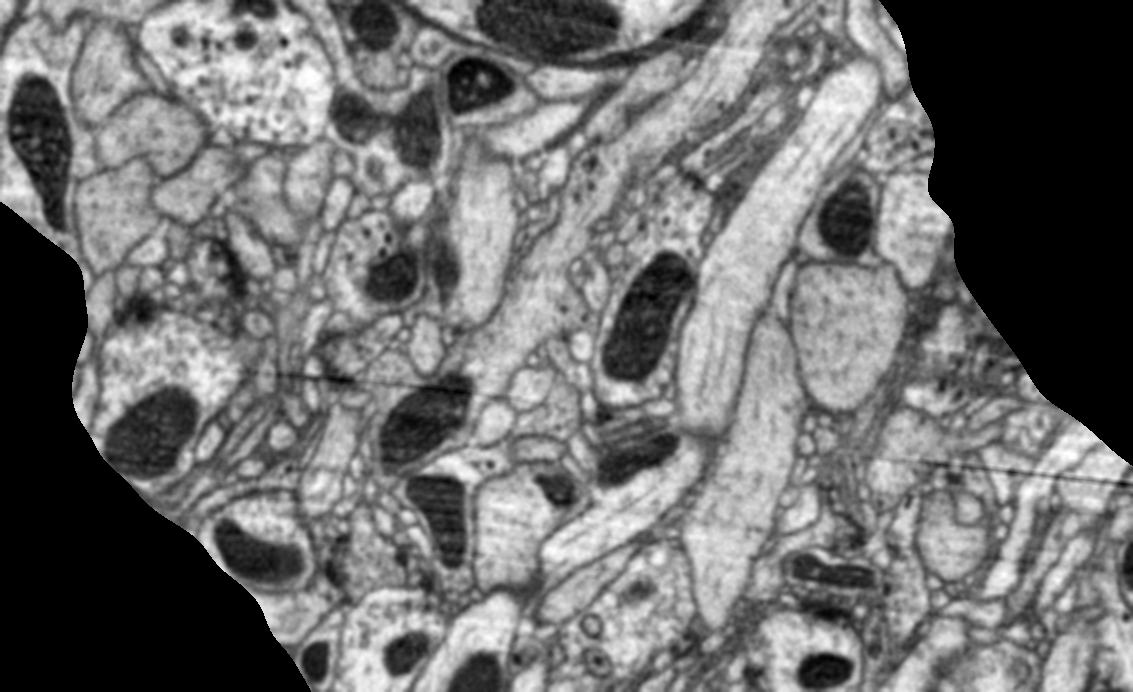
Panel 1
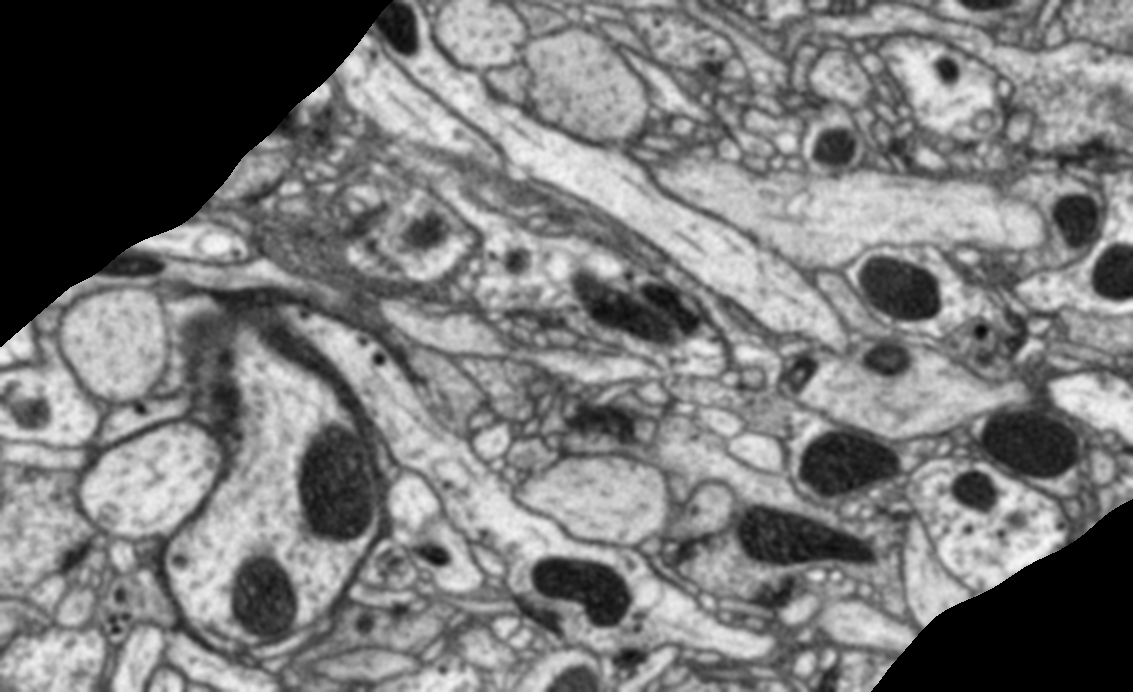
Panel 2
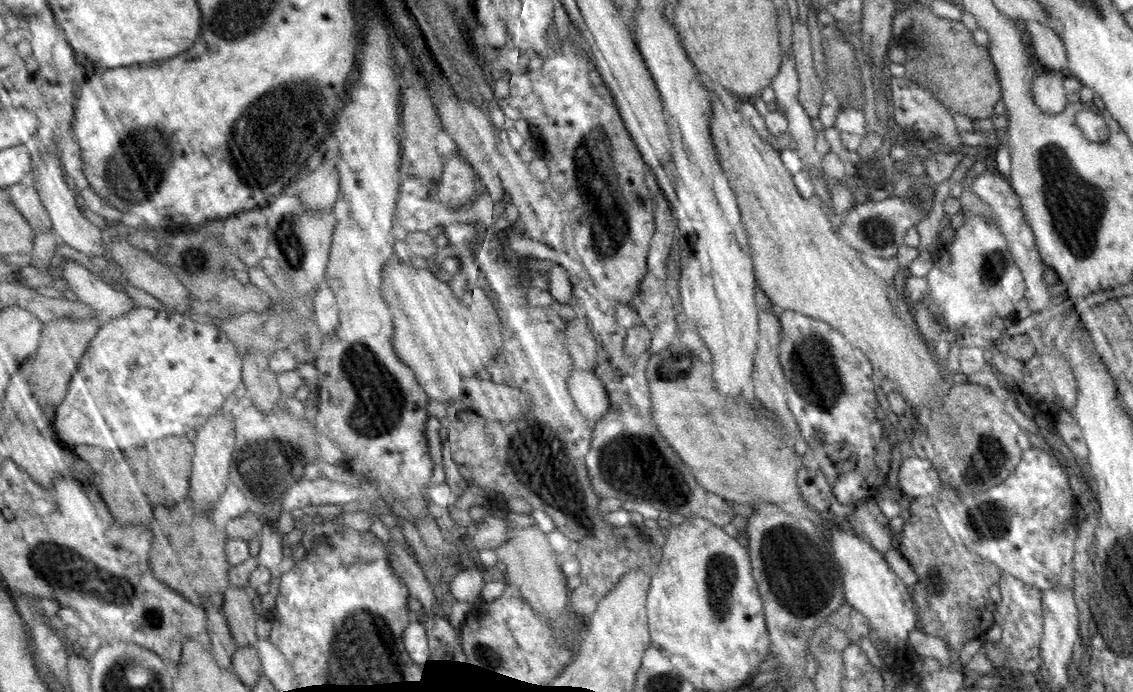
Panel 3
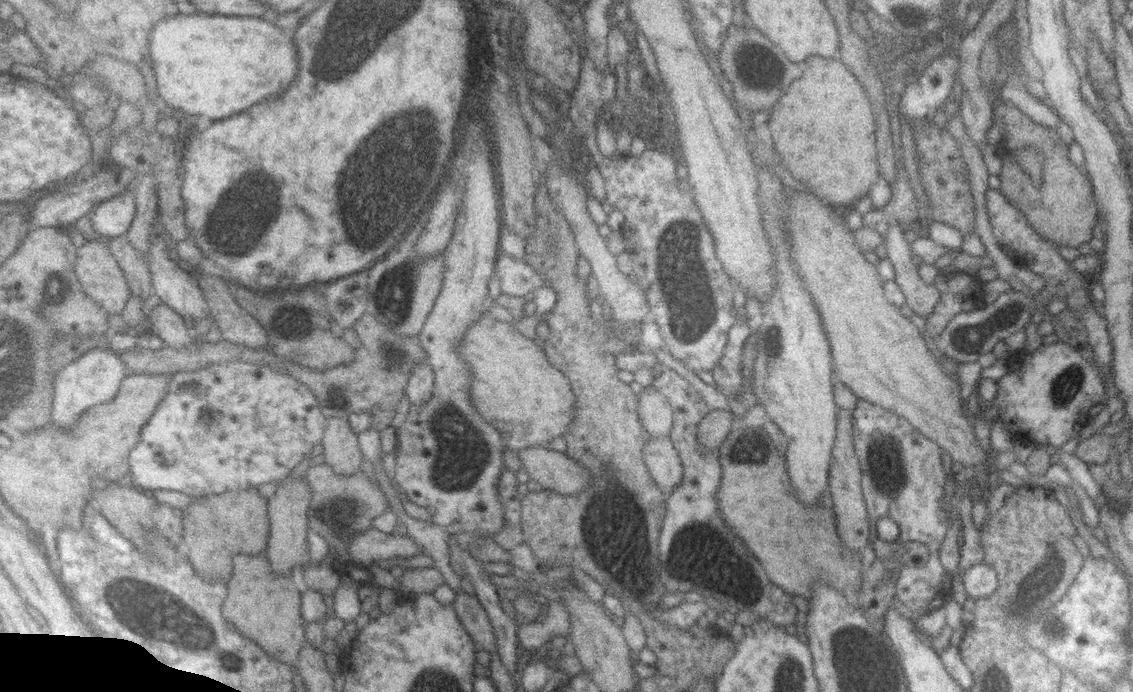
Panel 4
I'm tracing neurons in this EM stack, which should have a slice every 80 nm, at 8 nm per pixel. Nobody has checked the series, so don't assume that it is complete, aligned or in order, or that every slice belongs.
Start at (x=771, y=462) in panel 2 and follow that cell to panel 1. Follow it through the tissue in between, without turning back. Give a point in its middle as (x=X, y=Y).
(x=497, y=417)

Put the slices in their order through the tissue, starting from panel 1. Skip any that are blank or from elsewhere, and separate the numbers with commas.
1, 4, 3, 2

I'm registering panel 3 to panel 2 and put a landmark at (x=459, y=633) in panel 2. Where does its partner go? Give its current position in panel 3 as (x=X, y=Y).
(x=251, y=331)

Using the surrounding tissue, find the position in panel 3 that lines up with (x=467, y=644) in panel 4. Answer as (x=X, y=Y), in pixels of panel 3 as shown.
(x=391, y=585)

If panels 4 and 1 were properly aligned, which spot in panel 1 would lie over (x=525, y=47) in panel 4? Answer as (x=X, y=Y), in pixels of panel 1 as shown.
(x=713, y=59)

